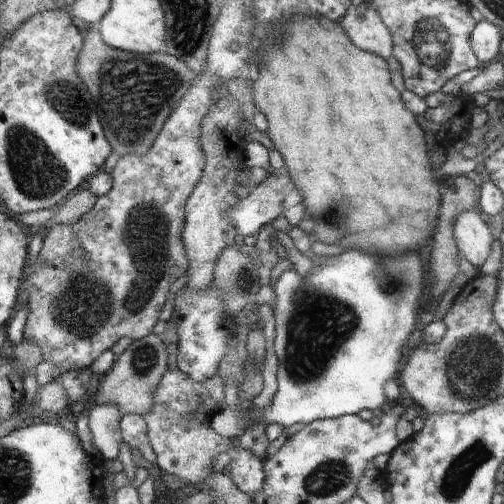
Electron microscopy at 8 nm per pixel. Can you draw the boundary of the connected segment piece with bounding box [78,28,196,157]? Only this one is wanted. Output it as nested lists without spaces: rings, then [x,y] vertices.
[[[94,28],[82,30],[82,36],[85,37],[85,40],[83,41],[83,50],[78,58],[79,76],[89,89],[109,143],[113,145],[114,152],[120,157],[126,155],[144,156],[144,153],[148,153],[150,147],[157,140],[158,133],[170,113],[179,105],[184,92],[192,86],[192,82],[196,78],[194,72],[187,67],[183,60],[166,55],[162,51],[140,54],[115,49],[107,45],[102,40],[101,33]]]

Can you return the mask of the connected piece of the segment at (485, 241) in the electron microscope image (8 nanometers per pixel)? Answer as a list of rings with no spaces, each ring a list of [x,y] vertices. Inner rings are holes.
[[[478,210],[460,213],[453,224],[459,254],[479,269],[492,250],[492,234],[488,229],[486,218]]]

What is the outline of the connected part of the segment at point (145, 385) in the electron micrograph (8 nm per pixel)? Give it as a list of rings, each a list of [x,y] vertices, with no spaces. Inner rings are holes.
[[[150,333],[145,337],[133,340],[122,354],[119,354],[115,359],[115,363],[112,368],[100,378],[100,385],[98,388],[98,395],[93,401],[93,404],[88,405],[88,409],[92,408],[96,404],[102,404],[107,402],[118,403],[121,416],[126,413],[136,413],[140,416],[148,415],[155,406],[154,394],[159,386],[160,379],[163,374],[168,370],[168,353],[162,338],[159,334]]]

